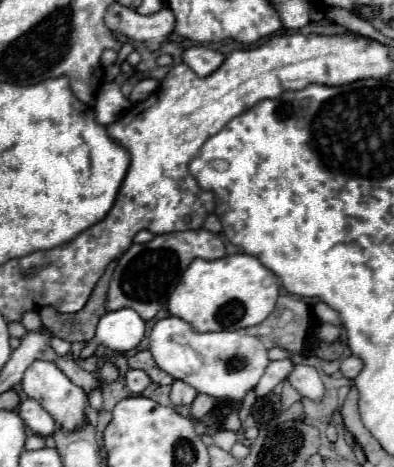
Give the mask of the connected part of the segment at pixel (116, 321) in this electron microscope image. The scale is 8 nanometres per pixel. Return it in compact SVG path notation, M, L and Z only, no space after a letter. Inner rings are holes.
M115 310L107 312L97 326L95 338L89 341L80 354L80 358L86 359L94 354L99 345L107 346L117 352L127 352L139 346L139 342L145 336L145 322L141 316L131 310Z

